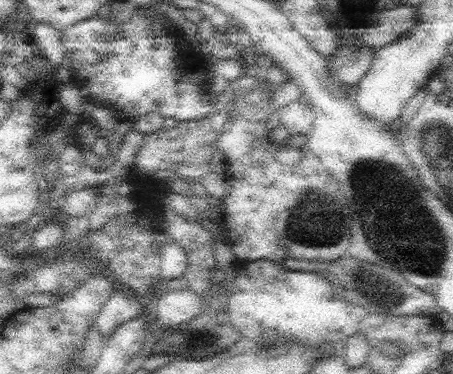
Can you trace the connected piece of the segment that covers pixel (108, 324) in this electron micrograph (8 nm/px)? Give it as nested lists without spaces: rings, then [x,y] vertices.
[[[117,287],[115,293],[110,296],[110,300],[101,309],[95,325],[105,339],[108,339],[119,325],[128,323],[131,319],[141,315],[143,305],[143,301],[136,299],[136,295],[128,296]]]

